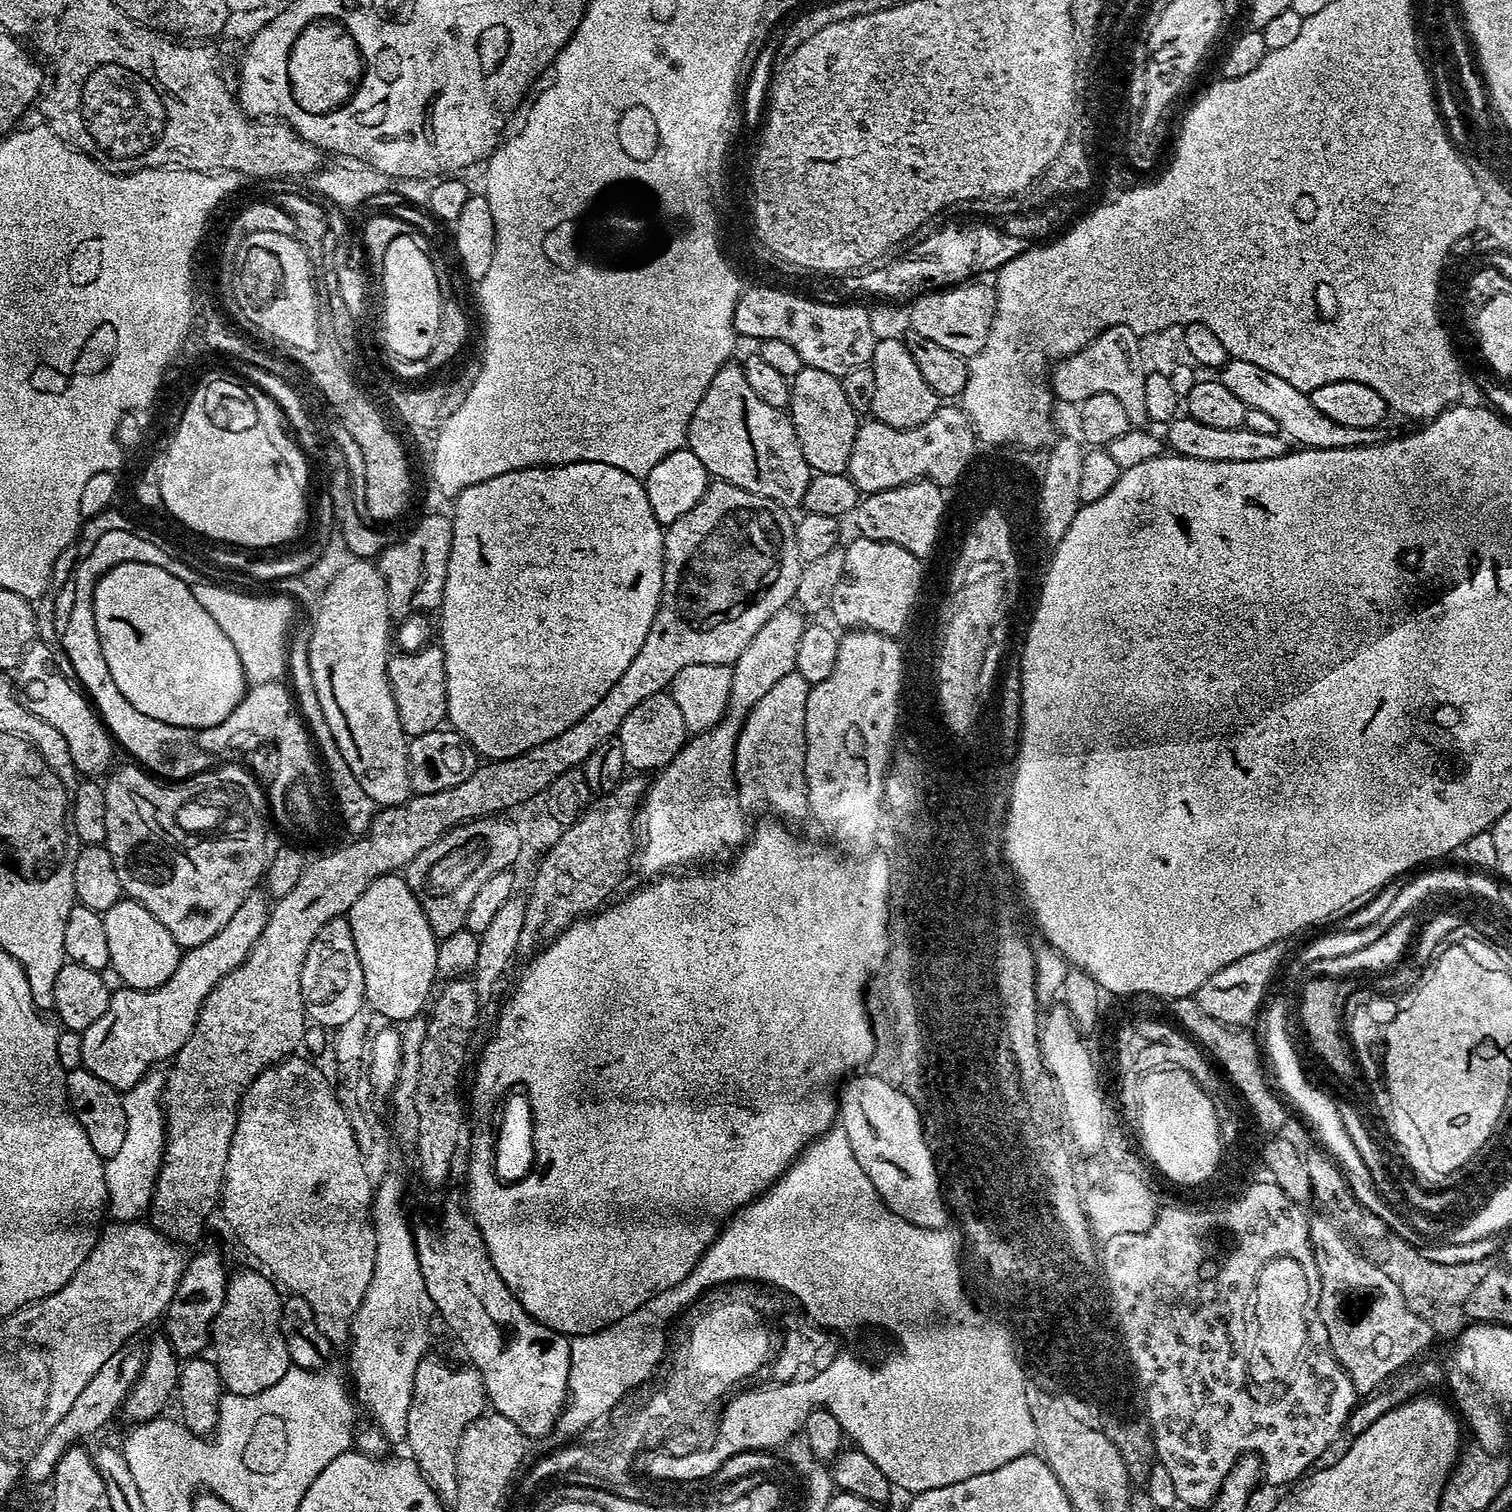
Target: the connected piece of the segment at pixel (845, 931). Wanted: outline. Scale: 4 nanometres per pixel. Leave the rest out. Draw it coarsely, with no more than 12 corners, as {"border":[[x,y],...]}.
{"border":[[758,825],[573,920],[466,1211],[569,1338],[833,1127],[875,875]]}

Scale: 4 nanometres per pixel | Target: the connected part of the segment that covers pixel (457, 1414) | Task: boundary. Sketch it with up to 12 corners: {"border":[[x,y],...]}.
{"border":[[433,1354],[415,1370],[406,1447],[446,1504],[480,1373]]}

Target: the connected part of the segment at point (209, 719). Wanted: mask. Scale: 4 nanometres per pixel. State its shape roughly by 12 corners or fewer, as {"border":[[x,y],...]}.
{"border":[[118,565],[94,614],[134,710],[218,726],[242,662],[191,584]]}

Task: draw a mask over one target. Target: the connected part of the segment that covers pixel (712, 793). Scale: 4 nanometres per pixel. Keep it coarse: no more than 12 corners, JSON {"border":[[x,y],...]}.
{"border":[[783,608],[731,665],[728,713],[647,785],[660,870],[745,843],[736,743],[796,671],[806,620]]}

